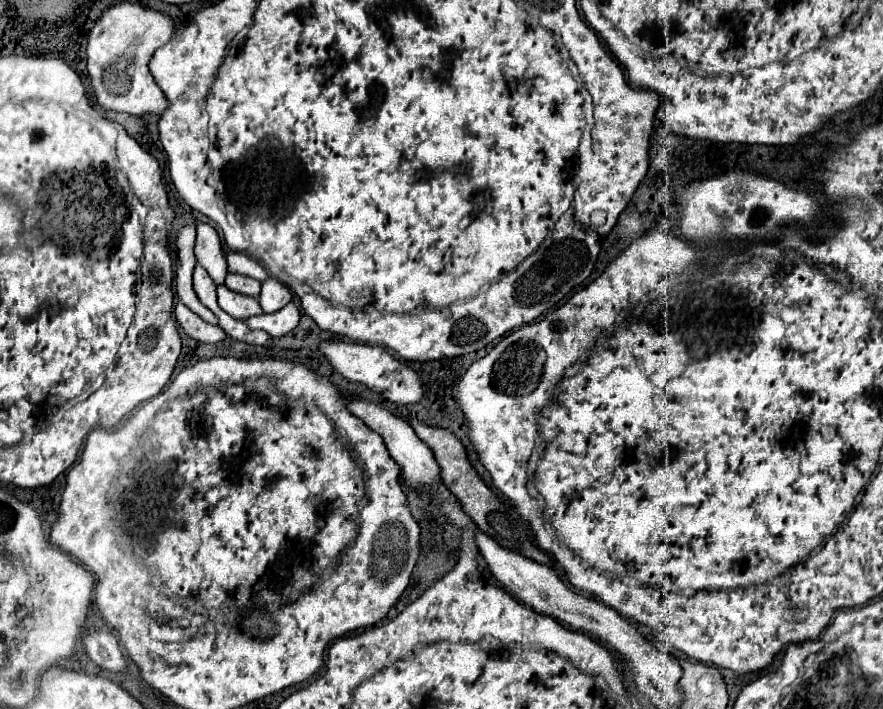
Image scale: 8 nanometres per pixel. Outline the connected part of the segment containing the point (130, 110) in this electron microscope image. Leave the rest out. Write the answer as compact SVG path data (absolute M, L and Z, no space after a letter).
M118 2L102 12L88 36L88 74L98 104L106 110L134 116L164 112L166 96L148 72L148 54L164 46L174 32L174 22L162 12L132 2Z

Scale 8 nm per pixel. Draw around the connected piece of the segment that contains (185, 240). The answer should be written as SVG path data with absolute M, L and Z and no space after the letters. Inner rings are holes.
M194 226L180 228L178 238L176 238L176 294L202 320L206 320L210 324L218 324L216 316L206 306L200 304L200 300L196 298L194 288L192 288L192 270L196 266L194 240L196 240L196 228Z

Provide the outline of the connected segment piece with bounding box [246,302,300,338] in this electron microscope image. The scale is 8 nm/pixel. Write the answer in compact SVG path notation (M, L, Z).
M290 302L288 306L284 306L282 310L274 312L274 314L260 314L260 316L252 316L246 320L248 328L252 330L264 330L268 332L272 338L280 338L284 334L288 334L290 330L296 328L300 320L298 308Z

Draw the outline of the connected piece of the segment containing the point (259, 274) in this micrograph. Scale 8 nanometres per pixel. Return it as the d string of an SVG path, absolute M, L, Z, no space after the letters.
M230 252L226 260L228 260L228 272L244 274L244 276L256 278L256 280L260 280L260 282L264 282L264 280L268 278L266 270L264 270L254 258L250 258L250 256L244 254L244 252Z

